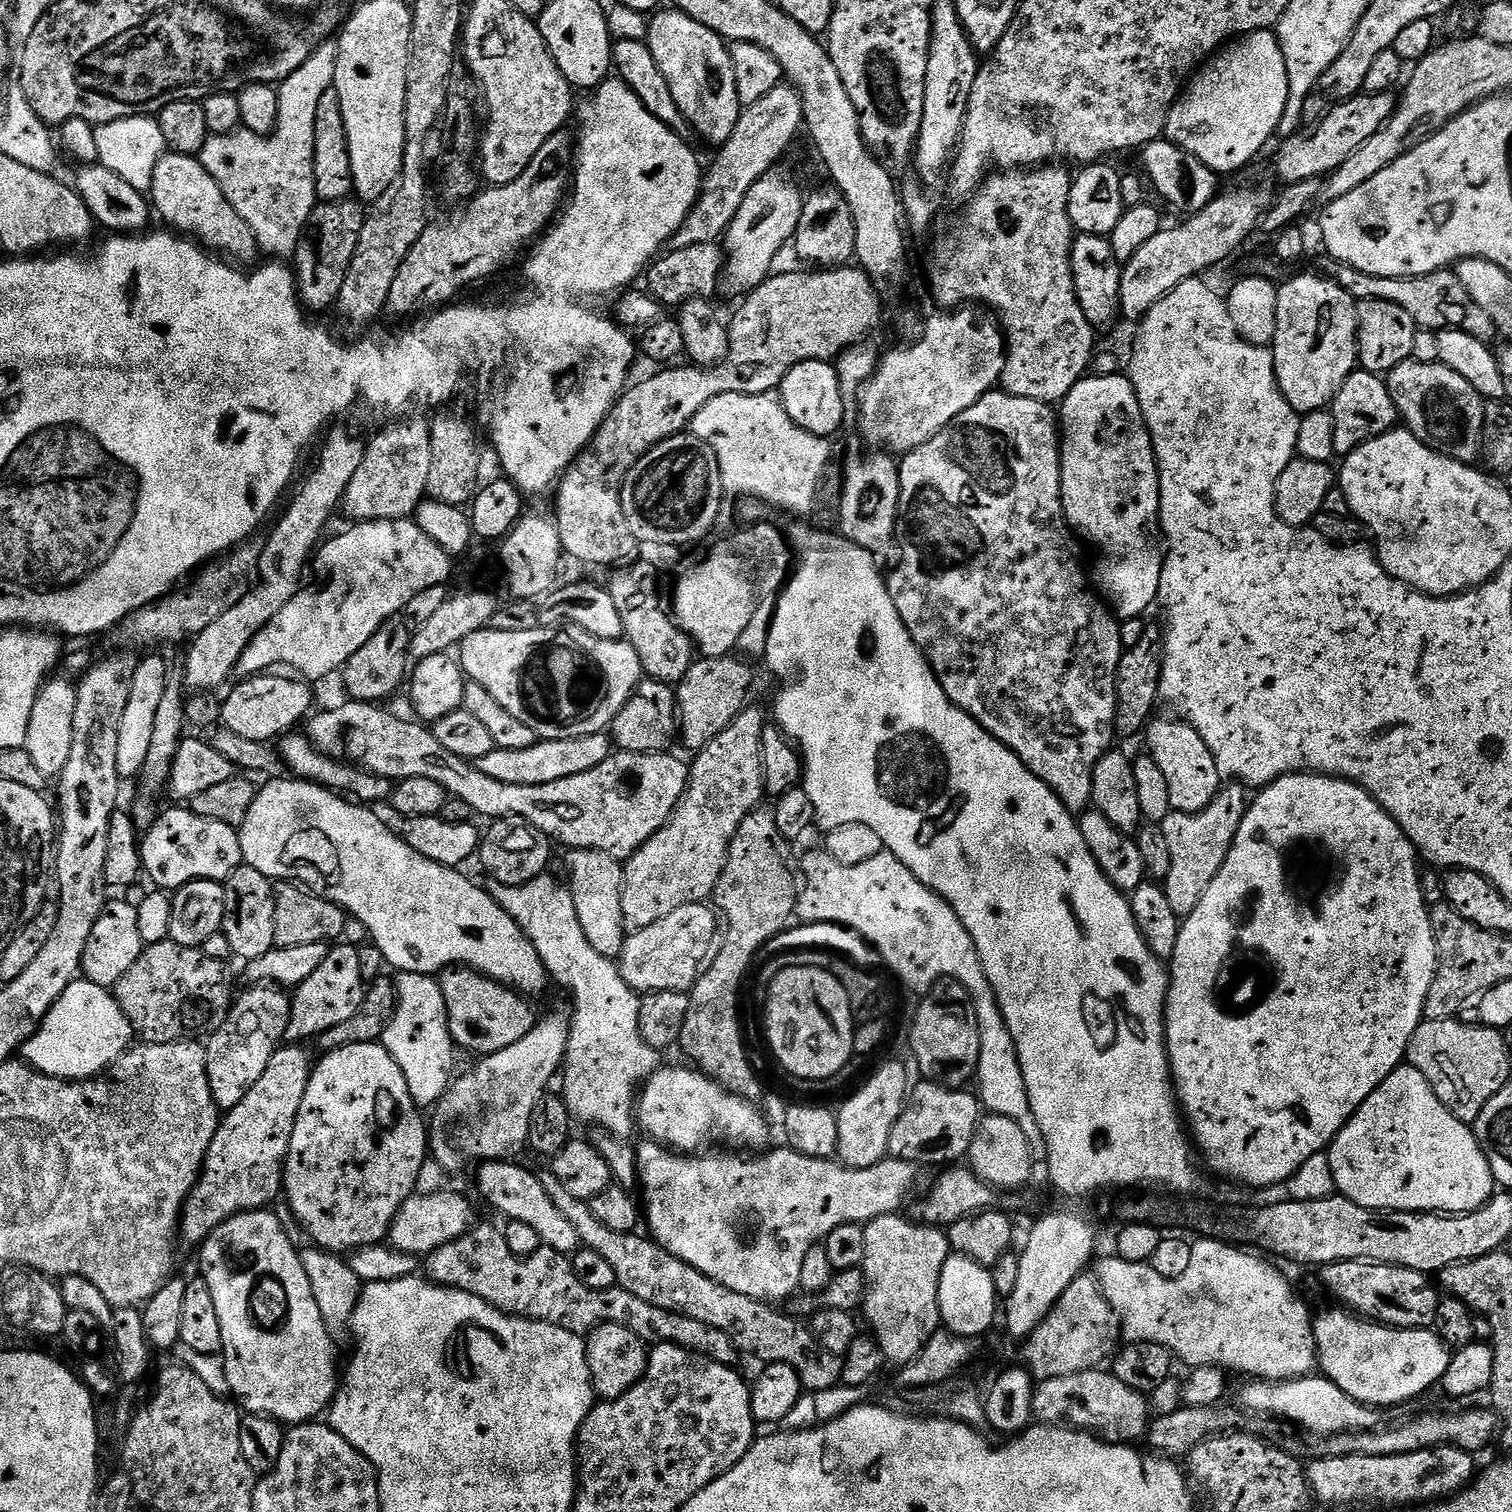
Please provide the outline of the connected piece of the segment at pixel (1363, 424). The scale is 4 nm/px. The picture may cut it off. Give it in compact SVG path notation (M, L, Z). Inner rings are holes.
M1357 370L1350 373L1332 400L1330 411L1334 418L1334 450L1340 458L1349 456L1357 446L1367 440L1393 431L1398 424L1394 398L1387 383L1375 372Z

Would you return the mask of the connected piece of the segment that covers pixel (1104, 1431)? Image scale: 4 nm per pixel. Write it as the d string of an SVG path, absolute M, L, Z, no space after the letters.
M1097 1367L1086 1369L1085 1372L1069 1374L1066 1377L1039 1381L1032 1394L1032 1414L1041 1424L1055 1424L1081 1432L1090 1432L1110 1444L1132 1444L1135 1436L1143 1437L1148 1431L1150 1400L1145 1393L1136 1392L1130 1386L1126 1386L1126 1382L1113 1376L1111 1371Z

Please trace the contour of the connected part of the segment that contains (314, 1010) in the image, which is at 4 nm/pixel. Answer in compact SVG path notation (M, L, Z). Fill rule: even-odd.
M340 942L329 947L318 970L314 970L314 974L297 984L291 993L292 1017L288 1019L287 1039L292 1042L308 1042L304 1040L311 1036L312 1039L319 1038L326 1030L338 1026L338 1022L346 1022L346 1018L355 1014L362 1004L365 991L366 983L362 978L361 967L358 966L357 945Z

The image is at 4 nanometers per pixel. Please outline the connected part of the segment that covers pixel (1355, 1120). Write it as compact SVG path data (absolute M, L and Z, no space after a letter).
M1411 1066L1396 1068L1380 1083L1378 1090L1374 1090L1374 1094L1370 1094L1370 1098L1366 1098L1366 1102L1362 1102L1362 1106L1349 1118L1344 1129L1335 1136L1326 1153L1328 1155L1331 1173L1336 1183L1336 1192L1339 1193L1339 1195L1345 1196L1350 1202L1354 1202L1363 1208L1370 1208L1382 1212L1467 1214L1481 1208L1481 1206L1488 1203L1494 1195L1492 1171L1486 1162L1486 1154L1482 1151L1480 1144L1476 1140L1475 1131L1473 1131L1469 1125L1462 1123L1461 1120L1438 1099L1430 1086L1430 1082L1426 1082L1426 1078L1422 1078L1420 1071Z

